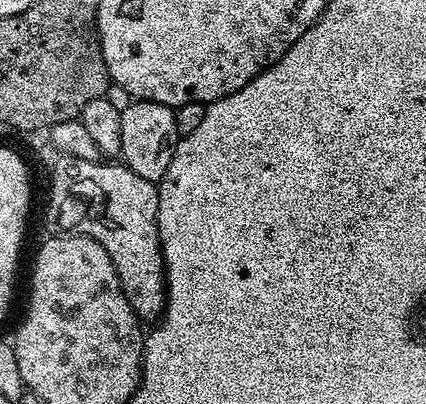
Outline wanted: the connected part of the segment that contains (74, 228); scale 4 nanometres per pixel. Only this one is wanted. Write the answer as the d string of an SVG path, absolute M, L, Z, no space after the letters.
M60 155L59 161L51 168L51 208L55 211L55 220L60 224L62 231L67 234L78 234L93 238L109 254L109 262L113 262L113 270L117 270L117 282L121 282L121 290L134 310L140 321L155 322L162 317L163 311L167 309L167 267L163 261L163 243L159 237L159 189L156 185L148 182L145 178L133 174L127 165L122 162L85 162L85 158L73 158L72 156Z

